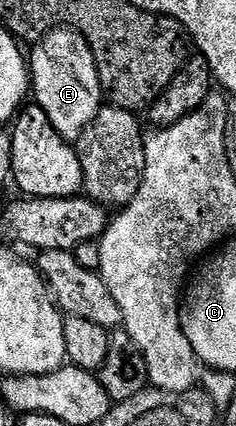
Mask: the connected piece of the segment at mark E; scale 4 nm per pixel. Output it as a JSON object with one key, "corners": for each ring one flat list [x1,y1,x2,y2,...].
{"corners":[[55,28,33,43,34,51,28,54,28,69,33,101,42,109,44,116,61,138,77,140,86,130,86,125,98,114,104,102,102,85,96,72,96,64,88,44,80,34,69,28]]}

